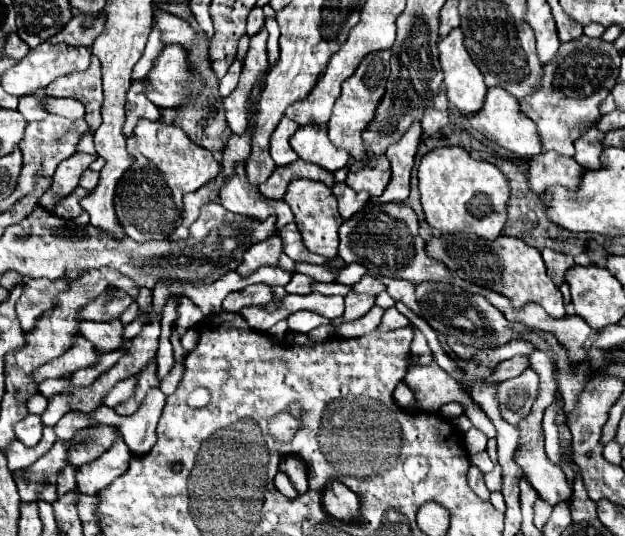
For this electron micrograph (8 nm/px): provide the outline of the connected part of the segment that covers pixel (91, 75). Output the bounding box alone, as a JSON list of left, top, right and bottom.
[46,56,102,128]

